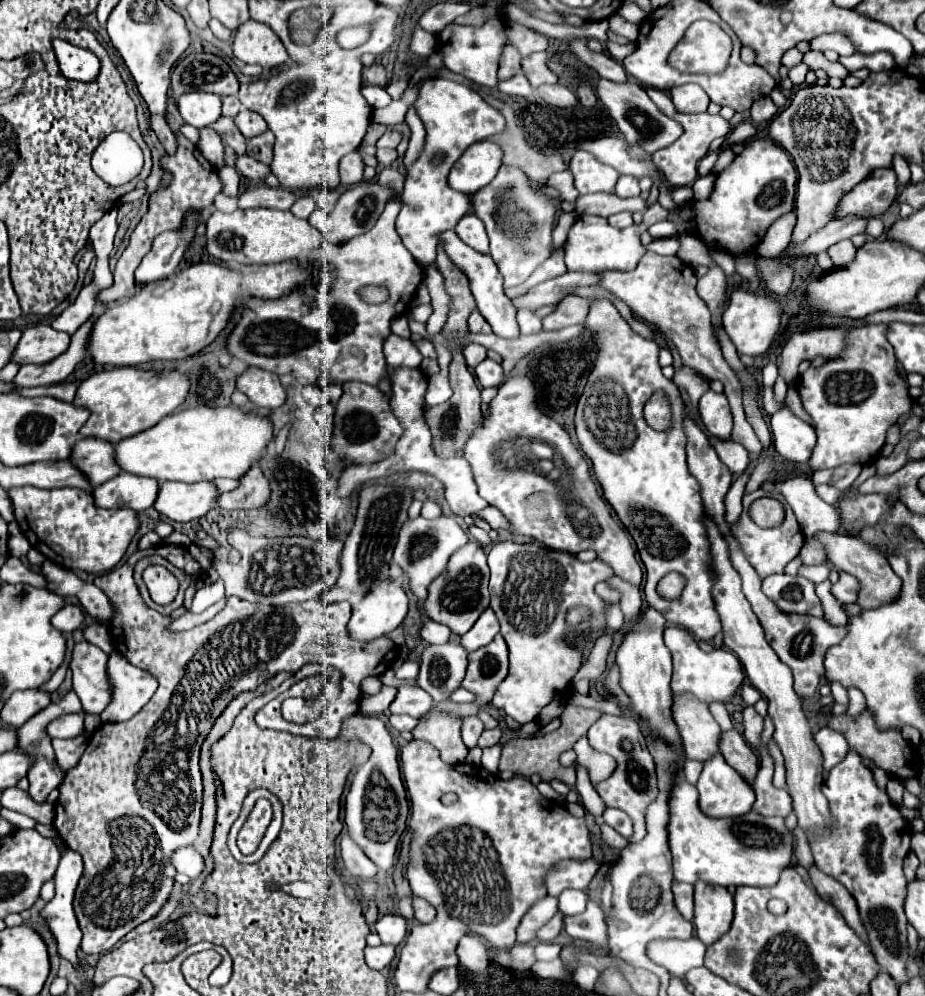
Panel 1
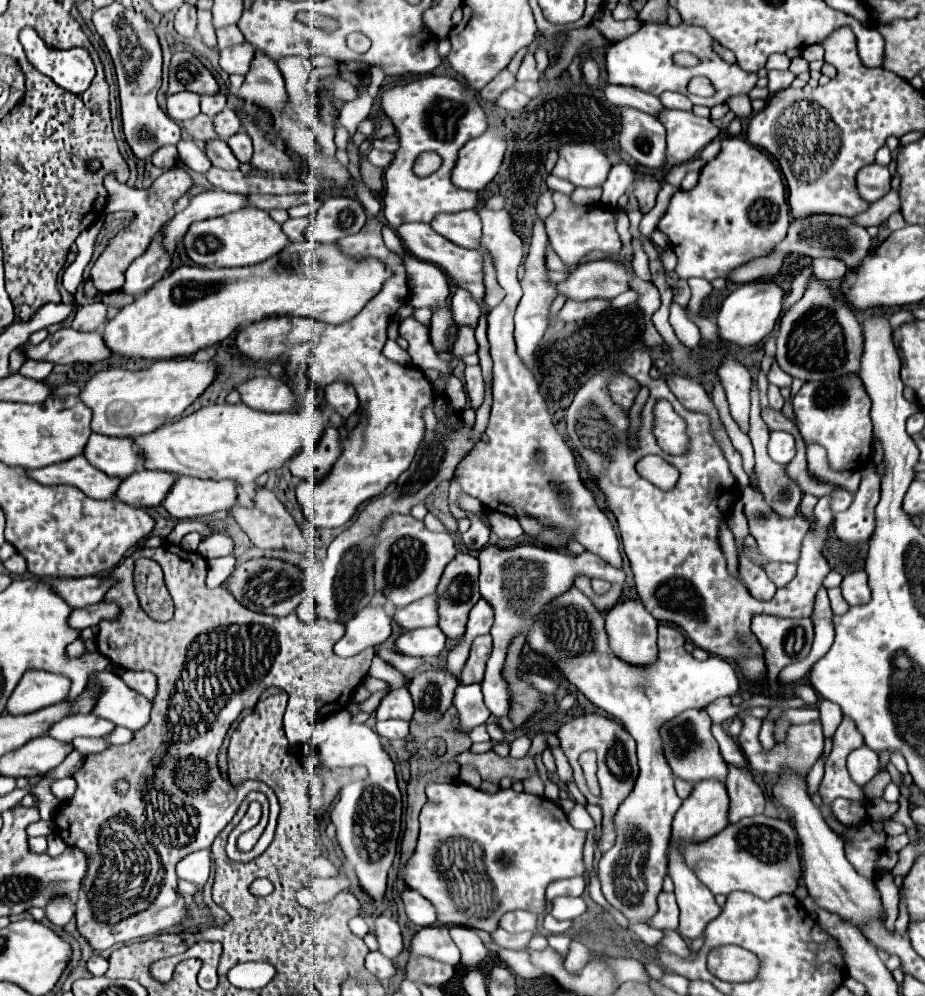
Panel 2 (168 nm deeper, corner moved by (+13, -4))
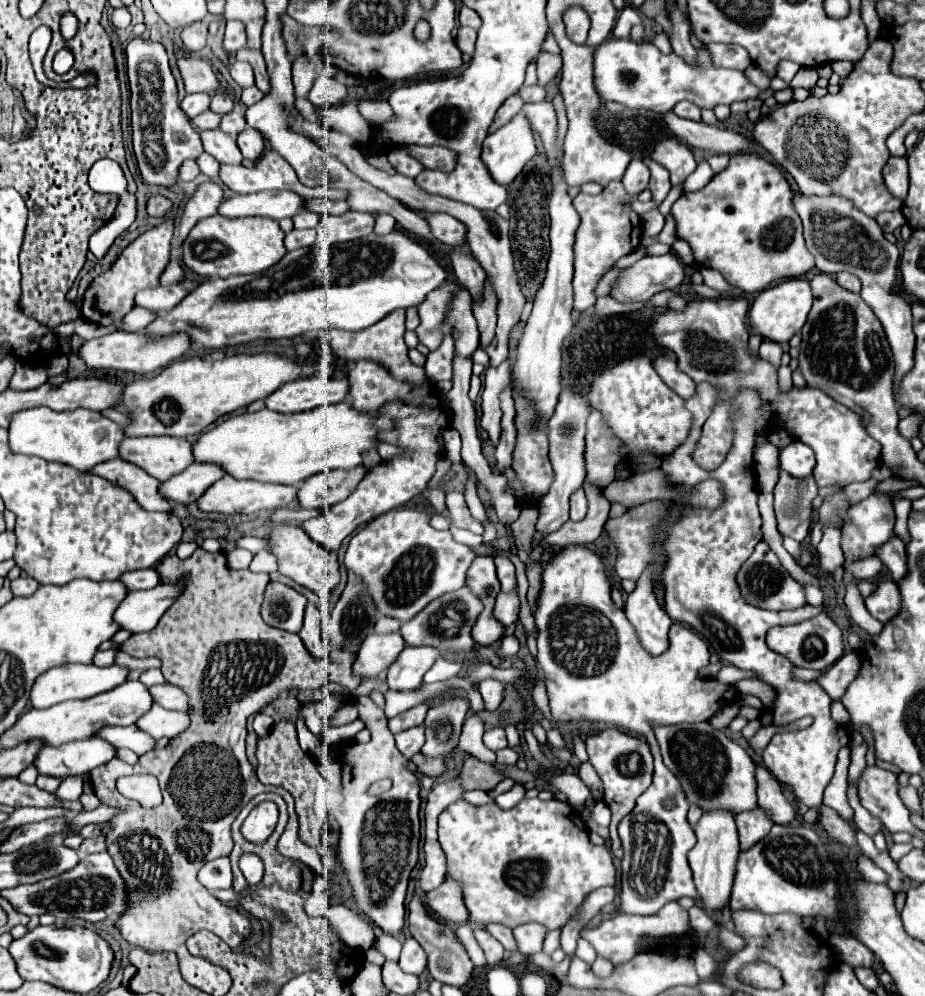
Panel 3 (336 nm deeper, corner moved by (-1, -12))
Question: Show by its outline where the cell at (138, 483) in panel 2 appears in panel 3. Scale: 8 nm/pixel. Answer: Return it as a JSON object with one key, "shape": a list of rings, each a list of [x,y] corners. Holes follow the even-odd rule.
{"shape":[[[195,462],[189,468],[185,468],[181,474],[169,478],[161,484],[163,494],[169,496],[175,504],[191,504],[201,498],[201,494],[221,480],[227,472],[219,464],[207,464],[207,462]]]}

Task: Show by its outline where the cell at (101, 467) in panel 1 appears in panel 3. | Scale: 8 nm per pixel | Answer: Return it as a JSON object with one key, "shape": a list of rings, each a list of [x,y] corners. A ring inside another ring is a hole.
{"shape":[[[139,436],[125,438],[119,456],[131,464],[139,464],[157,480],[169,480],[195,462],[191,442],[173,436]]]}

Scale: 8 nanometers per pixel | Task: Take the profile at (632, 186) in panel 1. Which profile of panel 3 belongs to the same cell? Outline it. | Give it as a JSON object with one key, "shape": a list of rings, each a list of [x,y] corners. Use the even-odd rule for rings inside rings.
{"shape":[[[631,160],[623,180],[621,180],[631,194],[639,194],[647,188],[649,184],[649,168],[641,160]]]}

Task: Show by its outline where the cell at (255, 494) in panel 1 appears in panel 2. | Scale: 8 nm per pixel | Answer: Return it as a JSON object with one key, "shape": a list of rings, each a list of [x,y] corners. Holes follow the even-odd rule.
{"shape":[[[255,486],[253,502],[255,502],[253,508],[243,508],[243,506],[235,504],[229,510],[229,514],[247,532],[247,536],[251,538],[251,542],[255,546],[259,546],[259,548],[293,548],[295,552],[309,552],[309,544],[303,538],[301,530],[297,528],[295,520],[285,510],[285,506],[281,506],[281,502],[275,498],[275,494],[271,490],[267,490],[265,486]]]}

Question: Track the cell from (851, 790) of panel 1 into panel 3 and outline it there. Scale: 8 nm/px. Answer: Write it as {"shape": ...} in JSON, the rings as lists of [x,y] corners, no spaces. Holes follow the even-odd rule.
{"shape":[[[859,744],[851,748],[851,766],[849,766],[849,780],[851,782],[859,782],[859,772],[863,772],[865,764],[865,752],[867,752],[867,744]]]}

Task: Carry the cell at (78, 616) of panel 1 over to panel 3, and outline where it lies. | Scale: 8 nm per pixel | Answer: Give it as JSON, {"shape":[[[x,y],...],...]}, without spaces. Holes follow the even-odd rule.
{"shape":[[[159,584],[151,590],[133,590],[115,612],[121,628],[129,632],[153,630],[165,610],[181,596],[183,584]]]}

